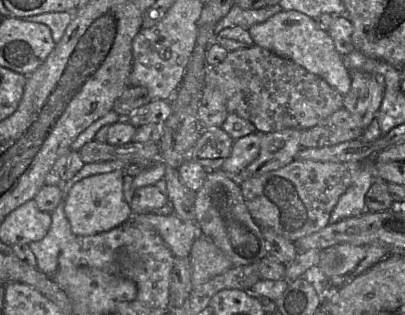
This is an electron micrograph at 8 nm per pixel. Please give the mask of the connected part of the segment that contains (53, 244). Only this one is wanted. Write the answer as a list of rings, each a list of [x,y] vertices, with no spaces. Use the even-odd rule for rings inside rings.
[[[62,203],[51,212],[51,219],[51,226],[46,236],[39,241],[28,244],[36,256],[36,268],[50,277],[58,269],[60,252],[76,237],[72,232]]]

